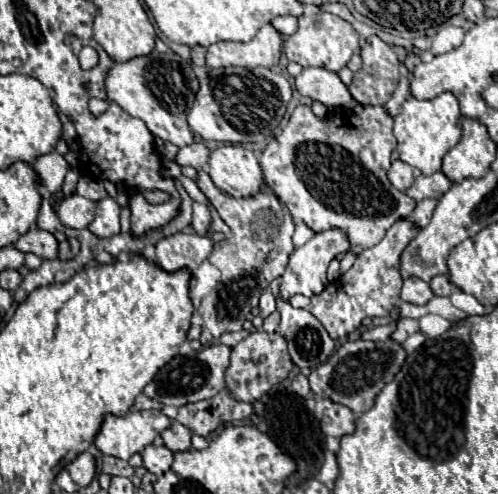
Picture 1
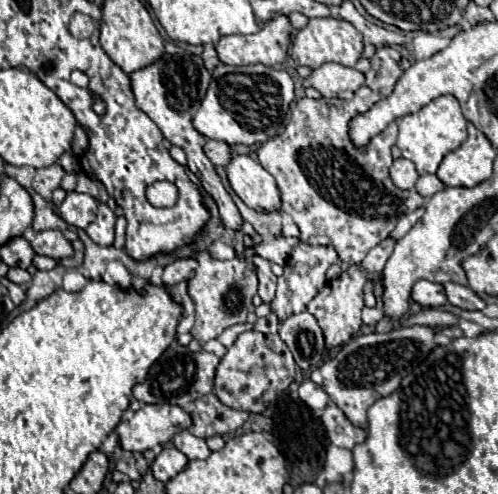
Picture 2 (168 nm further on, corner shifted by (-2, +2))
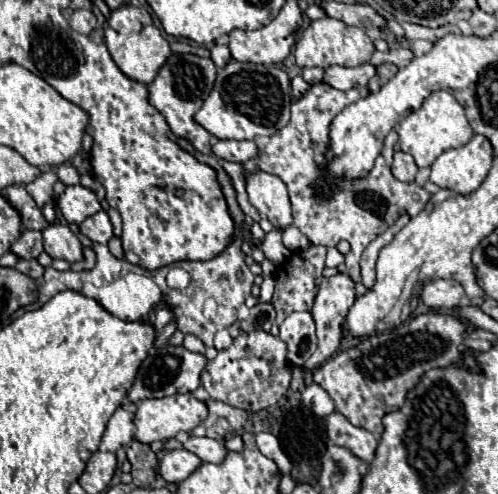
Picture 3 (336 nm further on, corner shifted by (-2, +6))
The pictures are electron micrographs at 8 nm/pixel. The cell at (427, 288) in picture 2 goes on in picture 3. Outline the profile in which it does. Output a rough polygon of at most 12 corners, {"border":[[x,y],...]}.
{"border":[[456,280],[426,284],[420,298],[430,308],[456,308],[464,288]]}

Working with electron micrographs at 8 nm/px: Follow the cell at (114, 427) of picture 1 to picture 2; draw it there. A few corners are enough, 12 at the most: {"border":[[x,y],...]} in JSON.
{"border":[[142,404],[114,430],[120,448],[144,452],[192,424],[172,404]]}

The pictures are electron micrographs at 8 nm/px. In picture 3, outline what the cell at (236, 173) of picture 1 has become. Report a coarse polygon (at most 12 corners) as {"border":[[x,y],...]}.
{"border":[[268,172],[246,176],[252,206],[278,230],[292,224],[286,184]]}

